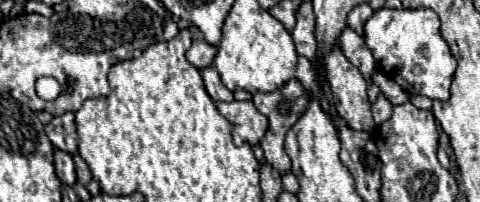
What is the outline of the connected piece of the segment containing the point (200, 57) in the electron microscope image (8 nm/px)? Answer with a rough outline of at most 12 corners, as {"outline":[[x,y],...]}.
{"outline":[[187,22],[179,28],[191,30],[193,44],[187,50],[187,60],[195,68],[211,66],[217,46],[207,44],[203,32]]}

